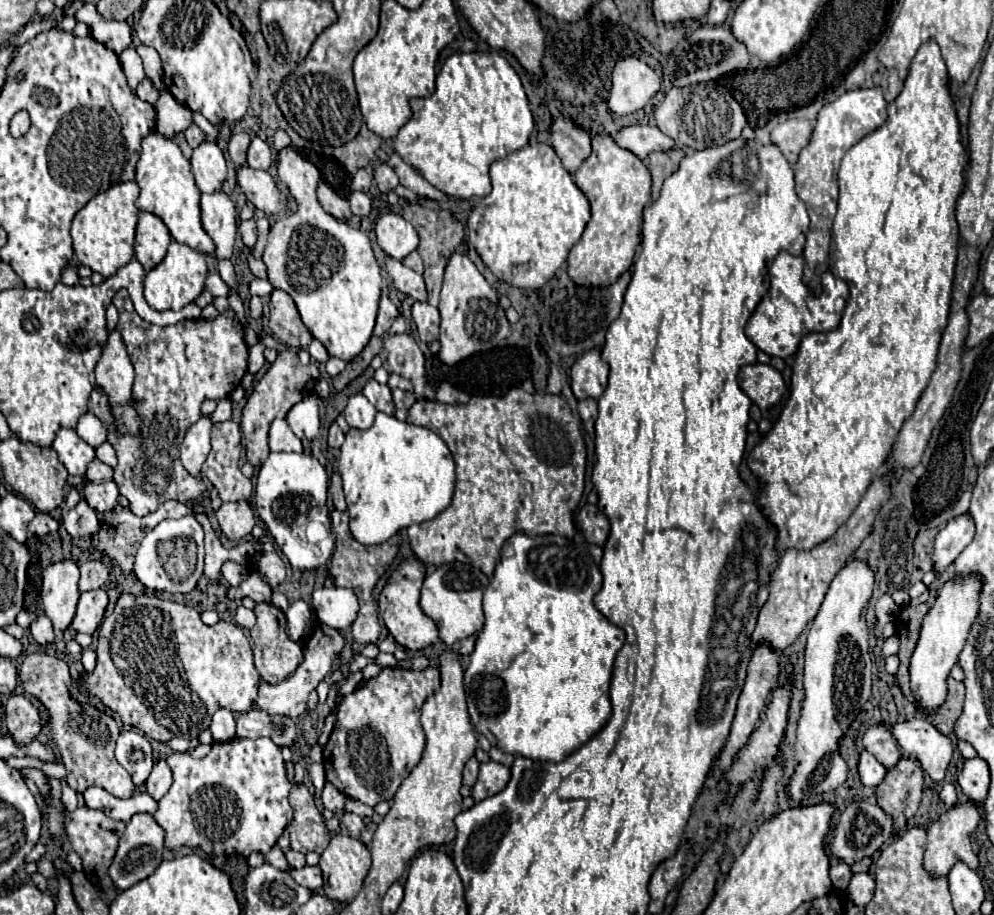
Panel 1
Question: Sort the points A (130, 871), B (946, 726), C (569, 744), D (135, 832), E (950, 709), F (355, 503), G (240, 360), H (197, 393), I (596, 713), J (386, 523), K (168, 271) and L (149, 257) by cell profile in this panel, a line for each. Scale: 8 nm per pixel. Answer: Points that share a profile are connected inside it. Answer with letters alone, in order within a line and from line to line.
A D
B E
C I
F J
G H
K
L

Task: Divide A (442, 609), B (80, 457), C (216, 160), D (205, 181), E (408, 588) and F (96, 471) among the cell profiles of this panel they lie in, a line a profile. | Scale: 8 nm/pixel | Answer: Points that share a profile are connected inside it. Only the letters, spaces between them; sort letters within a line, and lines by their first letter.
A
B
C D
E
F

